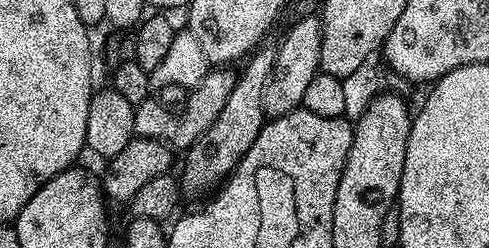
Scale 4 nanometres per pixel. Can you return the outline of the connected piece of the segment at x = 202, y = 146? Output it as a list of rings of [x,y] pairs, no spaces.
[[[260,46],[242,64],[243,72],[238,72],[233,93],[229,93],[229,101],[225,101],[221,113],[217,113],[217,121],[213,121],[213,125],[209,125],[209,129],[201,133],[193,146],[186,148],[187,160],[183,163],[183,175],[181,174],[181,187],[186,194],[188,191],[191,195],[206,196],[214,192],[226,183],[235,166],[242,161],[245,153],[249,153],[253,141],[257,141],[265,122],[267,82],[271,80],[275,68],[276,48],[267,46]]]

